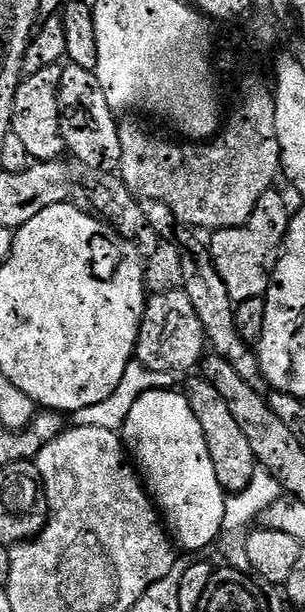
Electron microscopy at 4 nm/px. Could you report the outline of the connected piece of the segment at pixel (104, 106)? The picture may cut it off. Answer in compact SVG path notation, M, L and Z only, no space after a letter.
M68 62L63 67L59 101L61 133L67 143L67 151L75 154L76 164L91 167L94 171L118 172L121 161L120 120L109 101L105 101L105 89L101 89L101 81L97 81L95 72L81 69L81 65Z

